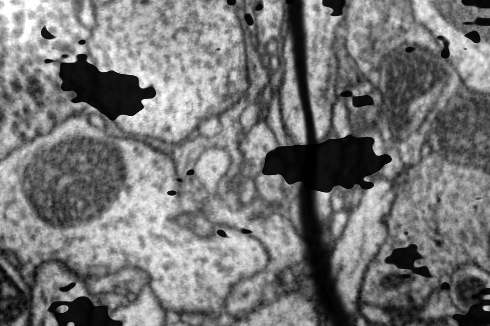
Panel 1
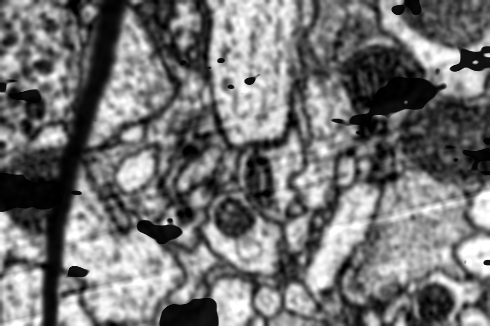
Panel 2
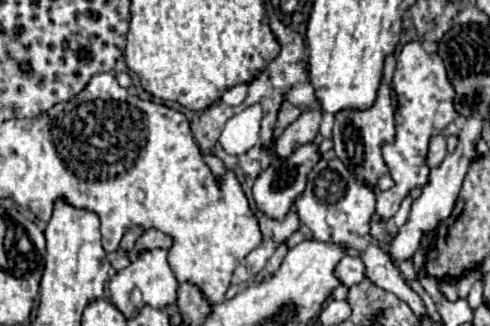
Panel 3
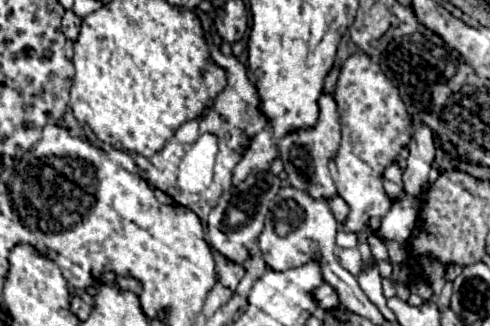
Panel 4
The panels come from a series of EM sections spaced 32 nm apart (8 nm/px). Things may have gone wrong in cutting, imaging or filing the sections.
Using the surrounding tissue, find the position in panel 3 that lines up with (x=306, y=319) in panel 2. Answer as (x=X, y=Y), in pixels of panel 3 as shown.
(x=384, y=291)

